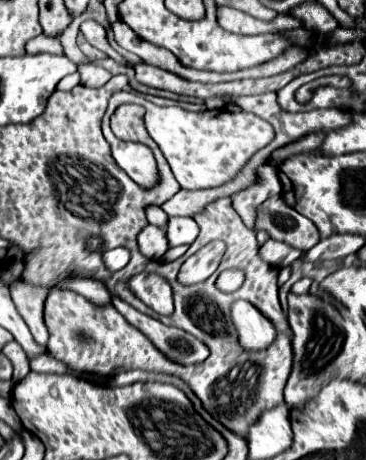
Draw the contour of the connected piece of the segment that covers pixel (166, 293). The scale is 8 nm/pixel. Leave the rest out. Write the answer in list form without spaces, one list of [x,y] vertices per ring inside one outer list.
[[[139,273],[129,281],[131,289],[139,299],[153,307],[161,315],[173,313],[173,295],[171,285],[155,273]]]

